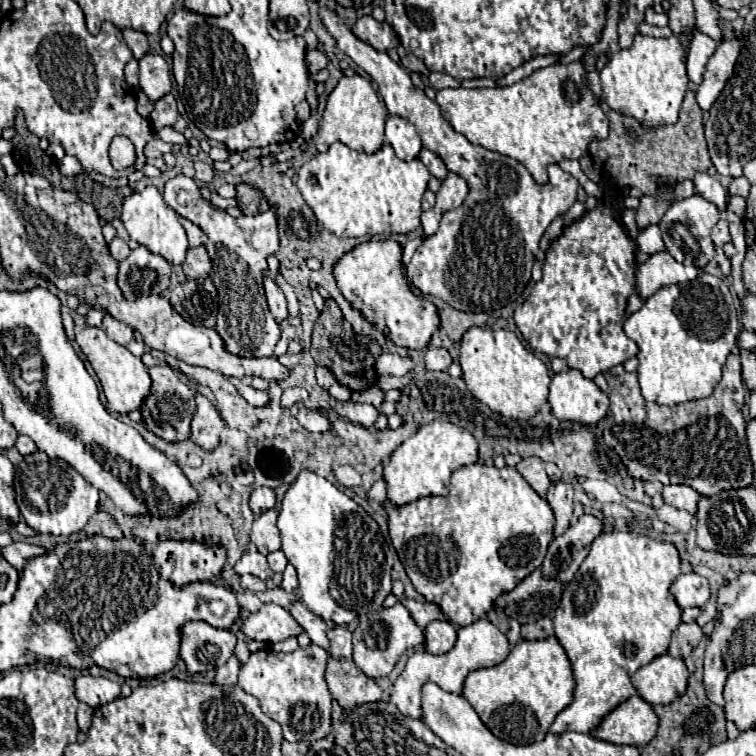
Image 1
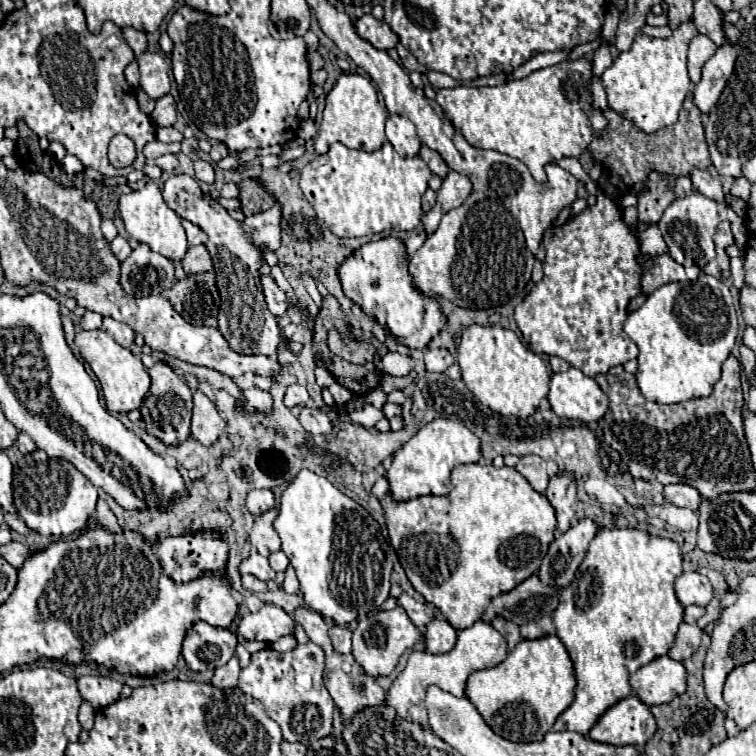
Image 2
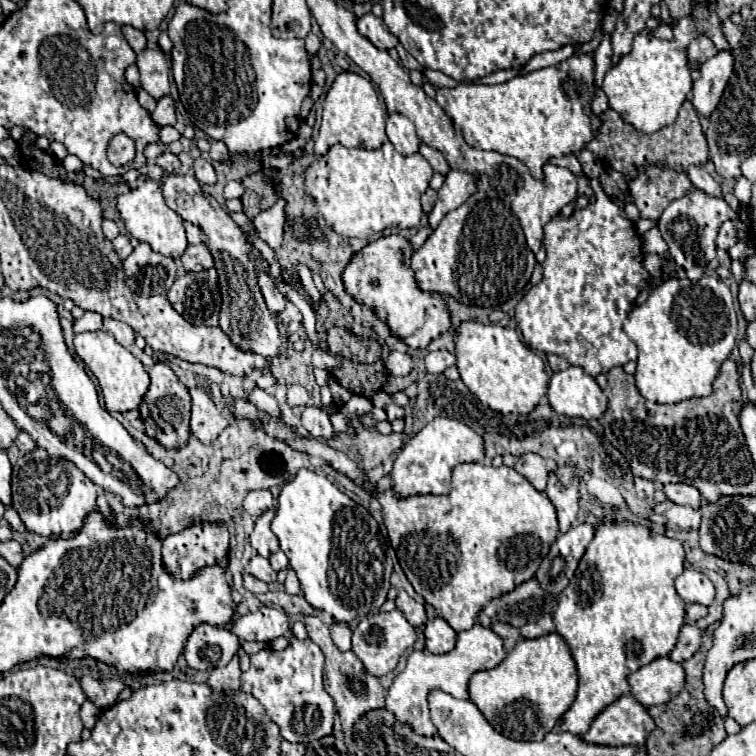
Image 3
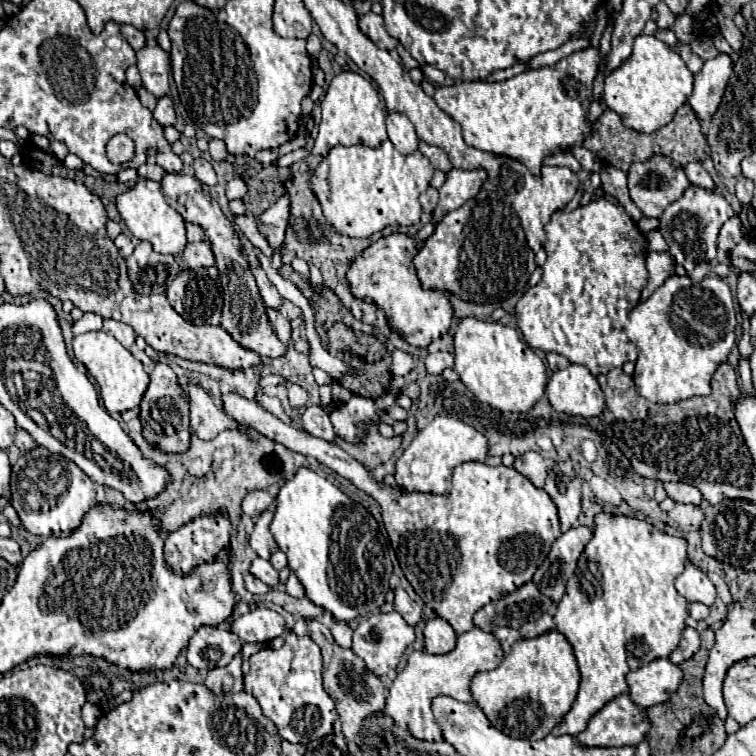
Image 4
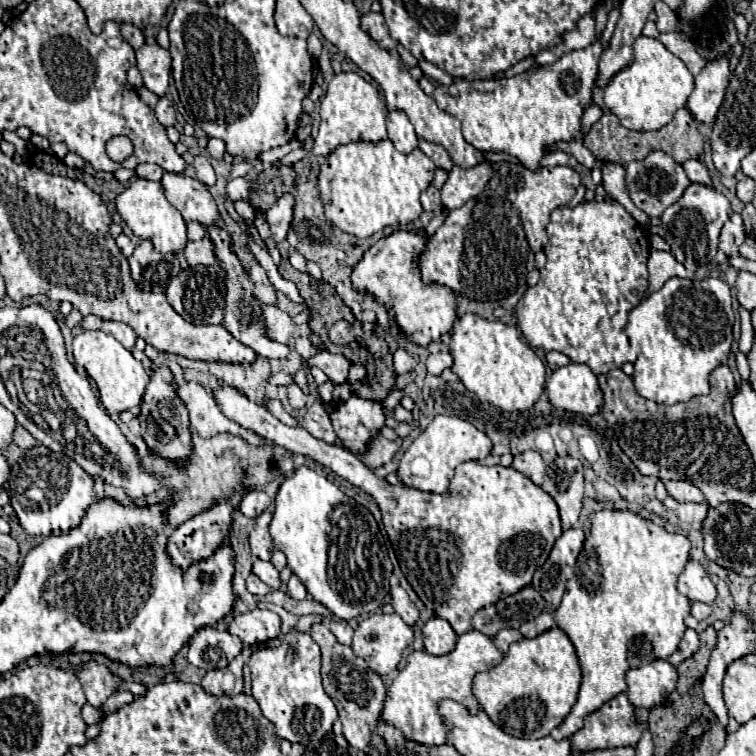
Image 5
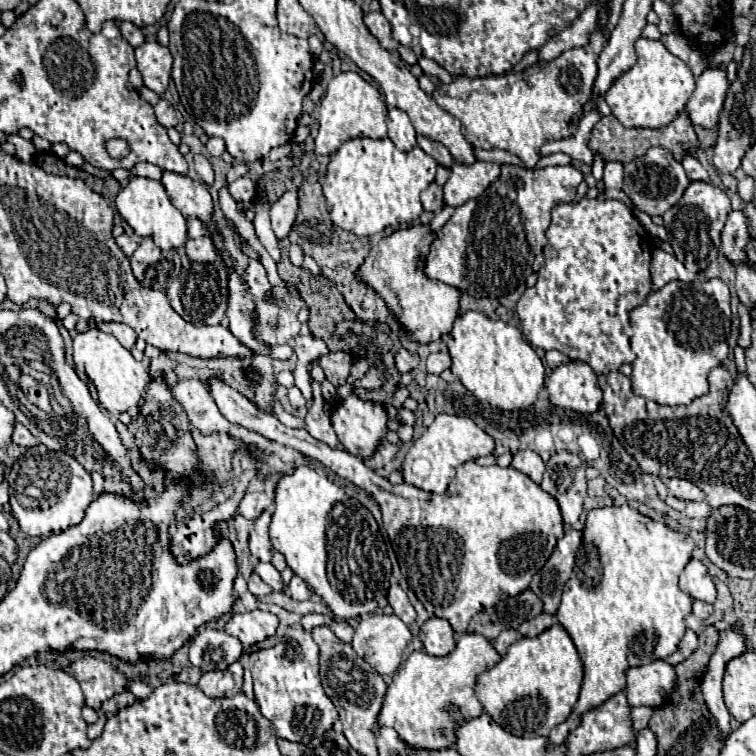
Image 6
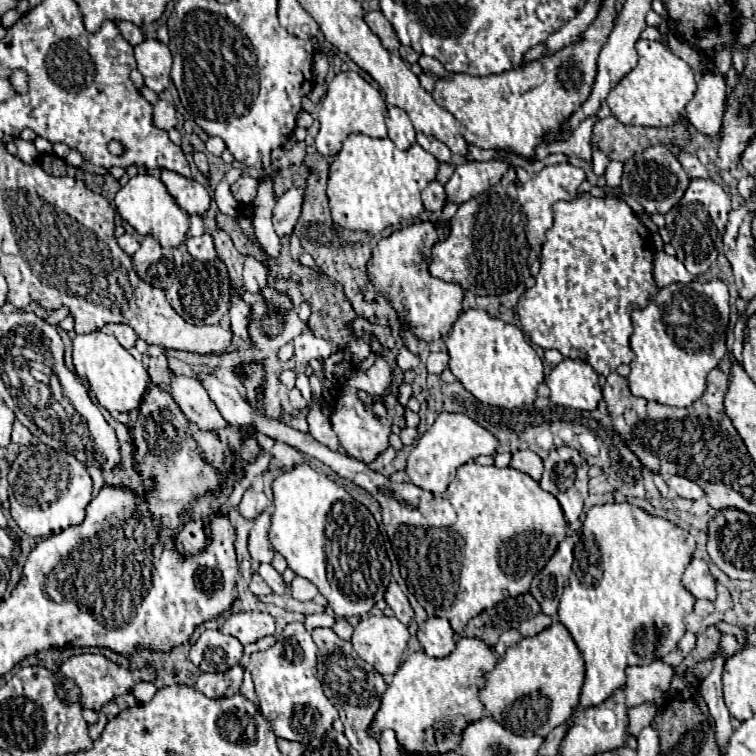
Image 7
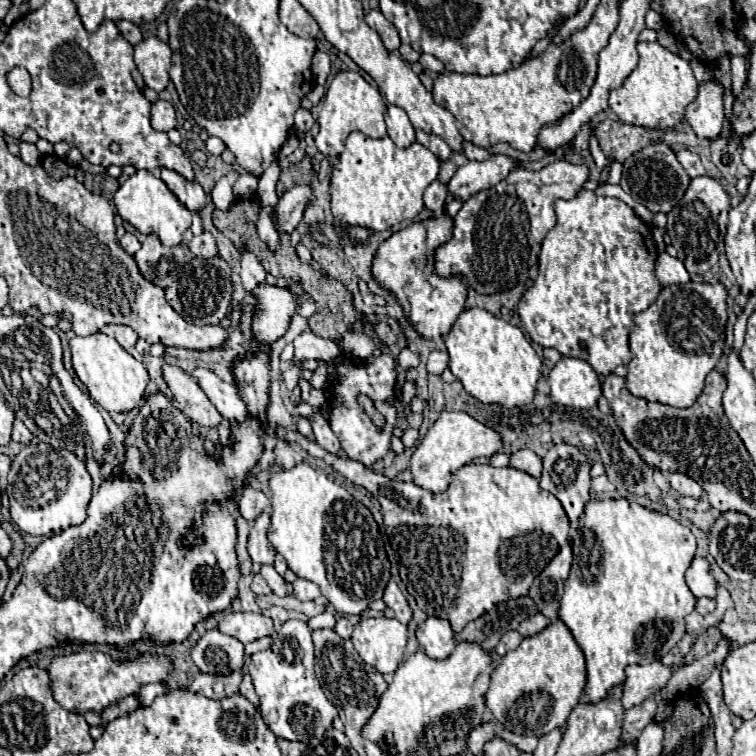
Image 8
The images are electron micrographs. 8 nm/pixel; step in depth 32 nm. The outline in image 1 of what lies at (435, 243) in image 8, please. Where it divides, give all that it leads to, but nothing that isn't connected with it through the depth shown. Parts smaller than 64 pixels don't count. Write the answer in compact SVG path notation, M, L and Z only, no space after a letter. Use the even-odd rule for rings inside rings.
M392 238L370 240L356 246L336 262L334 276L344 298L372 324L376 322L376 326L396 346L422 350L428 346L432 334L440 328L438 308L430 300L412 292L406 278L406 268L402 266L402 246Z

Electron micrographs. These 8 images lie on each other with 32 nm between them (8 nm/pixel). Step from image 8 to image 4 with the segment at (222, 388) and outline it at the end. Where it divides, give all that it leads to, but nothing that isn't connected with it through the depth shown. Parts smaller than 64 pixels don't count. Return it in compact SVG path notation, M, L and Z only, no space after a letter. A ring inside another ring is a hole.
M232 390L220 394L220 400L222 410L238 424L254 428L292 452L316 458L370 494L382 508L382 520L404 576L424 604L444 618L456 634L474 628L472 616L480 608L530 582L536 568L546 560L552 542L562 534L552 498L514 468L464 462L454 468L448 494L406 492L376 480L340 446L308 436L300 426L280 422L254 400L246 400Z

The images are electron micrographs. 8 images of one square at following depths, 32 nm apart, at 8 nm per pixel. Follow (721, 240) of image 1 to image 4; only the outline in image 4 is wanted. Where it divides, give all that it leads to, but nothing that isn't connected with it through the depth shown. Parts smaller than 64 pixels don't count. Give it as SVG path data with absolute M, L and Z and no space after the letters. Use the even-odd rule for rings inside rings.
M732 216L728 222L724 222L720 236L718 236L718 248L724 250L726 254L730 254L740 242L744 240L742 234L742 222L738 216Z

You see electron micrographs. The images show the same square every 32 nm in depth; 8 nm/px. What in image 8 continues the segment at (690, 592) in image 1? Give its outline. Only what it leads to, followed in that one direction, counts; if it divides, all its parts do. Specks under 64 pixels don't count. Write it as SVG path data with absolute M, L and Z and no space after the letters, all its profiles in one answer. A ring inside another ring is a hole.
M694 558L692 566L686 572L686 584L696 598L716 596L716 578L706 558Z

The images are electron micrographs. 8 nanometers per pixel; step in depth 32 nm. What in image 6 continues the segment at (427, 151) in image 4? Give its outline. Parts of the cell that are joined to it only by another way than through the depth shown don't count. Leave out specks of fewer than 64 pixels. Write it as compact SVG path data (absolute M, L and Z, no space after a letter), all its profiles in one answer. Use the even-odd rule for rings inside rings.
M418 136L418 146L420 146L426 154L430 154L438 164L442 164L442 166L446 166L446 168L454 166L452 154L450 154L448 148L444 148L440 142L430 140L430 138L426 138L426 136Z

